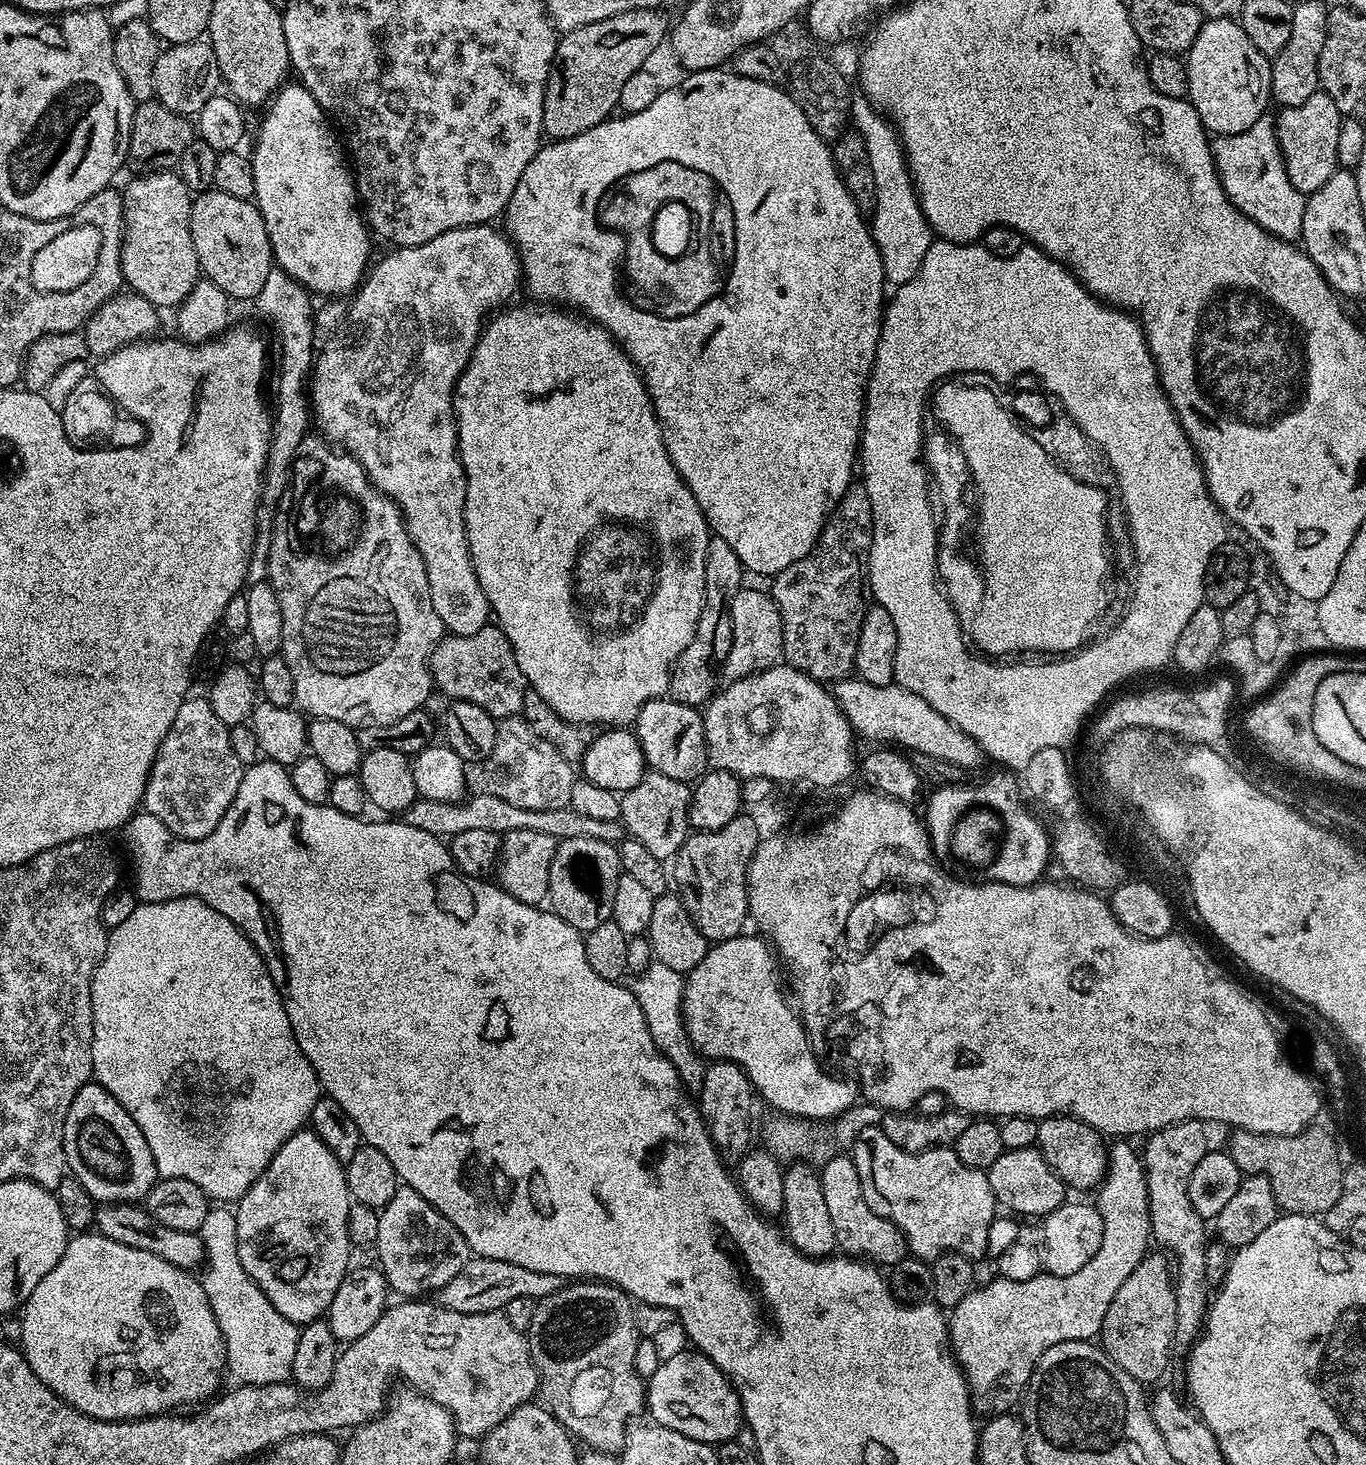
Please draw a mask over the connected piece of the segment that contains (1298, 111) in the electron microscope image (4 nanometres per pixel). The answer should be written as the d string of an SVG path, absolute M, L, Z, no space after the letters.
M1317 90L1302 102L1302 106L1280 108L1275 117L1276 137L1280 153L1284 155L1286 174L1295 188L1302 193L1318 190L1326 178L1338 170L1338 130L1342 114L1334 101L1324 92Z

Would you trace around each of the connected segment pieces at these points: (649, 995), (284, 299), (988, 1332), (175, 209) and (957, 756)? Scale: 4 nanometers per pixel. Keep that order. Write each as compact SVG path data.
M654 960L643 972L637 973L632 979L634 980L629 983L628 987L638 999L654 1044L677 1070L683 1088L689 1092L690 1096L699 1097L707 1063L697 1054L685 1030L683 1017L685 977L683 973Z
M273 266L270 270L270 275L266 278L266 286L263 290L261 290L254 301L254 307L260 311L260 316L265 320L266 323L272 327L272 336L276 339L276 352L274 348L274 356L280 359L280 369L276 372L276 408L274 404L274 419L272 422L272 437L270 438L270 446L268 447L268 461L266 462L266 466L264 467L264 482L260 489L260 505L258 506L258 510L256 511L256 541L254 542L254 550L252 551L252 557L250 558L250 566L248 567L248 575L246 577L247 583L249 585L253 584L263 584L268 579L268 563L270 562L270 538L272 537L272 527L274 526L274 518L276 517L276 506L279 504L280 499L284 496L285 492L288 491L288 480L292 476L292 463L294 462L294 458L296 457L296 451L298 450L298 446L304 440L304 437L309 435L310 432L310 396L306 391L306 385L310 380L310 373L312 371L312 366L314 363L314 341L312 338L312 314L314 311L314 304L311 304L309 293L305 291L305 289L300 287L299 282L297 282L294 278L290 278L287 276L284 271L280 268Z
M1116 1142L1108 1148L1108 1170L1104 1174L1103 1180L1098 1185L1098 1191L1095 1193L1094 1205L1100 1212L1102 1218L1102 1244L1098 1247L1098 1252L1094 1254L1086 1266L1082 1266L1077 1273L1069 1274L1066 1277L1056 1277L1047 1274L1039 1274L1025 1281L1008 1281L1001 1278L994 1278L989 1284L981 1283L979 1286L973 1287L970 1294L966 1294L966 1298L962 1298L962 1302L958 1302L958 1306L950 1309L948 1321L948 1338L950 1347L956 1357L956 1361L960 1363L960 1369L964 1372L964 1377L968 1383L968 1393L972 1395L972 1406L977 1413L985 1412L985 1417L1003 1416L1011 1413L1013 1409L1021 1403L1024 1387L1030 1382L1030 1378L1034 1374L1036 1364L1042 1358L1042 1354L1046 1354L1046 1350L1050 1350L1050 1346L1058 1346L1062 1342L1070 1342L1071 1340L1091 1341L1093 1338L1099 1337L1100 1327L1106 1318L1106 1314L1110 1310L1110 1306L1114 1302L1114 1298L1120 1295L1124 1288L1126 1278L1130 1278L1130 1274L1134 1270L1134 1266L1138 1266L1138 1262L1142 1262L1142 1258L1150 1248L1150 1233L1152 1224L1148 1221L1148 1191L1146 1190L1146 1178L1144 1177L1144 1165L1141 1157L1132 1150L1128 1142Z
M161 170L140 174L137 180L129 182L128 189L123 189L122 195L124 197L124 241L120 247L120 265L122 266L125 285L127 285L131 291L142 294L142 298L146 298L150 303L156 305L157 309L175 309L184 301L186 294L190 294L190 290L202 276L200 263L198 262L198 254L194 250L194 238L190 238L190 210L192 209L192 201L194 199L193 193L188 191L186 182L182 182L182 178L175 171Z
M849 678L835 681L830 691L846 714L857 737L865 736L868 740L876 740L872 742L883 742L908 754L928 754L931 758L953 763L965 770L978 767L980 760L982 761L978 742L970 738L970 734L966 734L961 728L954 726L954 722L938 714L938 710L934 710L934 706L930 706L926 698L900 687L895 682L886 686L870 686L870 682L865 680Z

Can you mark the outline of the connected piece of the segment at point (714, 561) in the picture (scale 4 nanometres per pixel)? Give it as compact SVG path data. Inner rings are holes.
M712 536L709 539L706 562L704 563L704 605L702 606L702 614L698 618L698 626L690 646L686 646L686 650L682 650L682 654L678 654L678 658L672 664L672 671L668 674L667 695L674 702L704 706L707 705L717 691L716 676L718 680L718 673L721 671L726 654L730 654L730 646L732 645L732 623L728 617L728 605L731 604L734 597L736 597L736 593L741 589L740 583L742 582L744 569L745 567L740 563L738 554L734 554L734 550L730 550L730 546L726 546L726 542L722 542L722 538Z

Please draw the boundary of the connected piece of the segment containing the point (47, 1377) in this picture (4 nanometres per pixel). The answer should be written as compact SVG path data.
M95 1230L73 1235L69 1239L62 1258L58 1258L58 1266L54 1266L54 1270L50 1270L50 1274L46 1274L46 1278L42 1278L38 1286L34 1286L34 1294L30 1294L30 1298L22 1305L19 1319L22 1322L19 1347L34 1374L42 1378L42 1382L55 1396L94 1420L142 1420L180 1410L183 1404L196 1404L204 1399L207 1401L217 1395L220 1371L223 1373L226 1368L222 1330L218 1330L218 1322L214 1318L214 1310L210 1310L203 1283L193 1273L178 1266L170 1266L170 1262L158 1258L158 1254L150 1254L150 1250L138 1250L134 1246L114 1242L114 1238L106 1238Z

